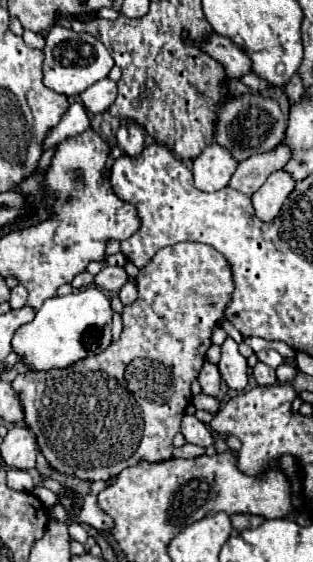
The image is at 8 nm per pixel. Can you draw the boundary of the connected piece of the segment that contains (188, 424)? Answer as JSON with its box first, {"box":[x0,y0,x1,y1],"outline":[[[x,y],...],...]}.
{"box":[182,416,214,448],"outline":[[[184,416],[182,418],[182,434],[186,438],[186,442],[208,448],[214,444],[214,438],[210,434],[210,430],[196,418],[196,416]]]}

